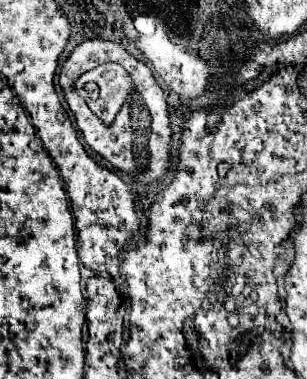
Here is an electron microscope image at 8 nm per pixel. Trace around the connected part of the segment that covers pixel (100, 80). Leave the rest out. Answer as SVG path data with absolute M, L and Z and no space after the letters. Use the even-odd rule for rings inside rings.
M104 63L104 65L84 73L76 81L76 89L86 99L88 107L104 123L112 123L112 119L116 117L120 107L124 103L128 103L132 99L132 95L136 93L136 81L132 81L132 75L120 63ZM88 81L96 81L100 87L100 97L96 101L92 101L84 89L84 85Z

